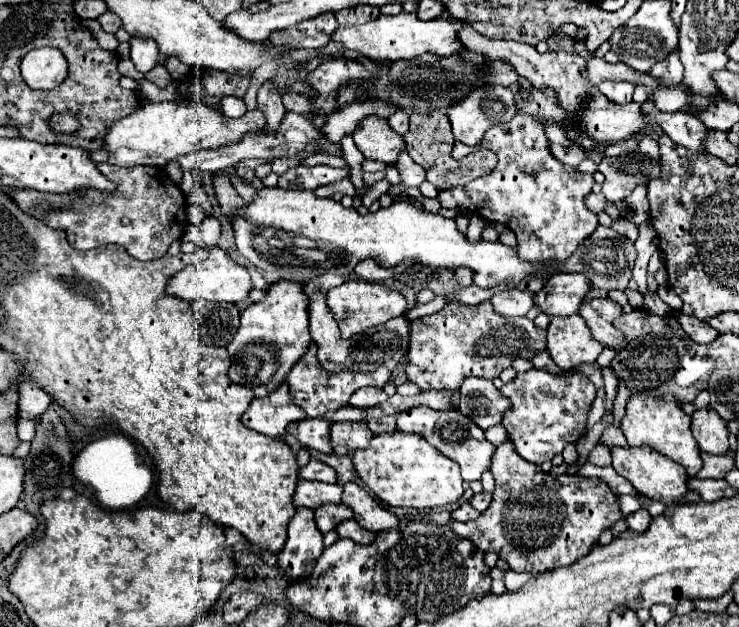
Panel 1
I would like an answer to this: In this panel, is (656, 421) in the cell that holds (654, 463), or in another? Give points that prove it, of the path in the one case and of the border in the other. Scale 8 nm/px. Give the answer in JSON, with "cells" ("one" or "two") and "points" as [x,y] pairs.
{"cells":"two","points":[[629,447],[648,447],[667,456],[670,460],[684,468],[689,478]]}

